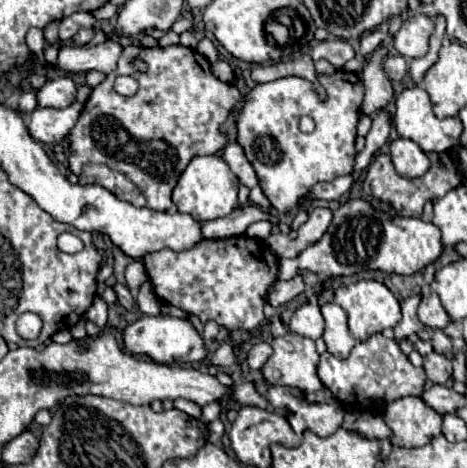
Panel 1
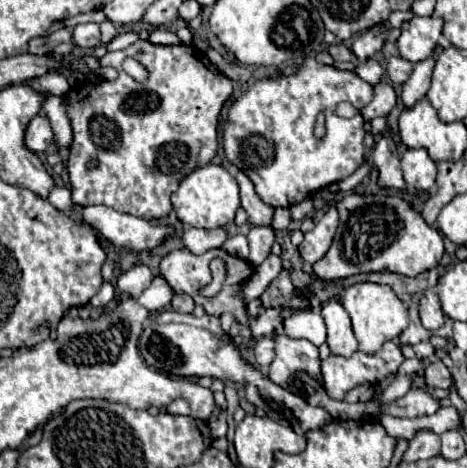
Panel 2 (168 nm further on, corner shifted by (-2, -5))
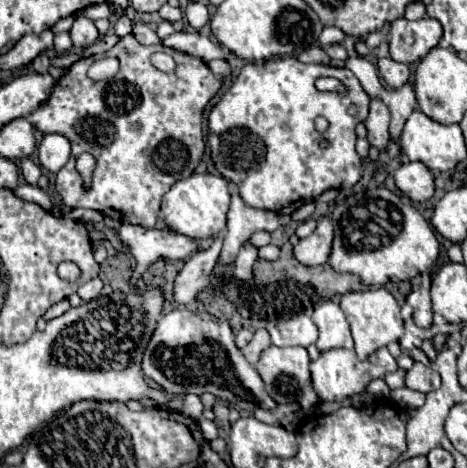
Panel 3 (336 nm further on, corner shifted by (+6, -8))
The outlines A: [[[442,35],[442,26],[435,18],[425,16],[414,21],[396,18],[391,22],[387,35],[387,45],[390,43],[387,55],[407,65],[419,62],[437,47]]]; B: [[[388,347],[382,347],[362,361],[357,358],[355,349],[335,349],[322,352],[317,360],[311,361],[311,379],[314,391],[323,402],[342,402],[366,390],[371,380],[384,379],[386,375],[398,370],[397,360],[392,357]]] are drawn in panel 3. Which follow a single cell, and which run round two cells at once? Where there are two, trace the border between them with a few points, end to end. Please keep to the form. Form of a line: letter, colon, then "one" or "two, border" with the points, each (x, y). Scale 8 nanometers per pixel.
A: one
B: one

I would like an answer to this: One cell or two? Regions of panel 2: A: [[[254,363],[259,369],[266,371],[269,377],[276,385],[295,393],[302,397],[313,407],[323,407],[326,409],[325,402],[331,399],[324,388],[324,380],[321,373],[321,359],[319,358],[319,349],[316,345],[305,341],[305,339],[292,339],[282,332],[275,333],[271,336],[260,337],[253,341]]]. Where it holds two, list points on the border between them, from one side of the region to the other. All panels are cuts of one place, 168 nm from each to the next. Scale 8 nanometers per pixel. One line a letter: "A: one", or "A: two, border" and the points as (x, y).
A: two, border (273, 335), (274, 355), (266, 370)

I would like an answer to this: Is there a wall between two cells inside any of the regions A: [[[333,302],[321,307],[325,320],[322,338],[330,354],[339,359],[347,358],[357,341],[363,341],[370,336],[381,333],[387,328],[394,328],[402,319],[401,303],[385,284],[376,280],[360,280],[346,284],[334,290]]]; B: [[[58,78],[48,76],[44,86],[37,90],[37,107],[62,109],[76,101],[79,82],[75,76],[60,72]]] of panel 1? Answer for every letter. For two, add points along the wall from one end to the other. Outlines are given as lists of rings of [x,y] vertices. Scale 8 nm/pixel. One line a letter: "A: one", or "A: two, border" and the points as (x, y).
A: two, border (333, 302), (337, 303), (345, 311), (349, 332), (357, 340)
B: one

